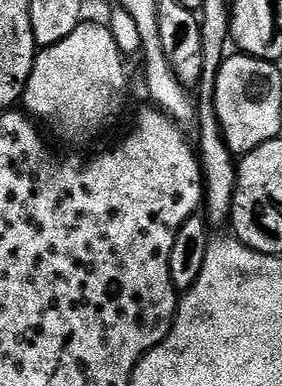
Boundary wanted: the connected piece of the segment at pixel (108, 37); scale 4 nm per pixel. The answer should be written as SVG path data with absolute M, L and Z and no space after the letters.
M81 23L77 30L73 30L73 34L69 34L69 38L61 38L61 42L42 49L36 55L29 82L23 91L22 107L40 125L48 124L57 135L64 136L67 140L79 140L82 136L97 131L118 110L119 103L123 100L123 91L127 88L127 68L123 63L123 51L117 46L117 42L113 42L113 34L106 23Z

